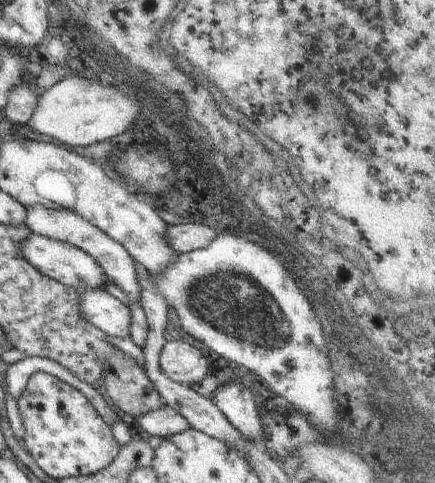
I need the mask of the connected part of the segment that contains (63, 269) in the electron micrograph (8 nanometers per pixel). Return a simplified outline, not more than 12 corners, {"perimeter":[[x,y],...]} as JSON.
{"perimeter":[[31,233],[19,248],[45,276],[78,293],[109,283],[68,242]]}

